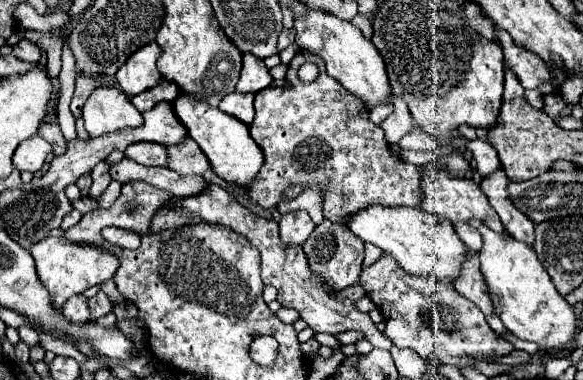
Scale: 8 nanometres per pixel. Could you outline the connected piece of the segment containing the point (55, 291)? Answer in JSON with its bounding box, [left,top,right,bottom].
[29,237,119,307]

